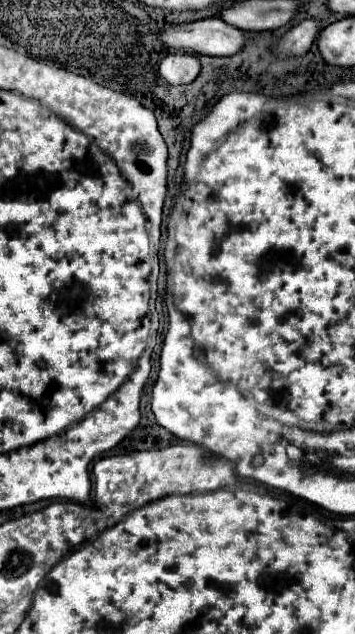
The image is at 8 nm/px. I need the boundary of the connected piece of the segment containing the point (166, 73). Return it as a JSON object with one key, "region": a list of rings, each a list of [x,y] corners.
{"region":[[[167,54],[159,62],[159,76],[169,84],[189,84],[199,76],[201,64],[191,54]]]}

